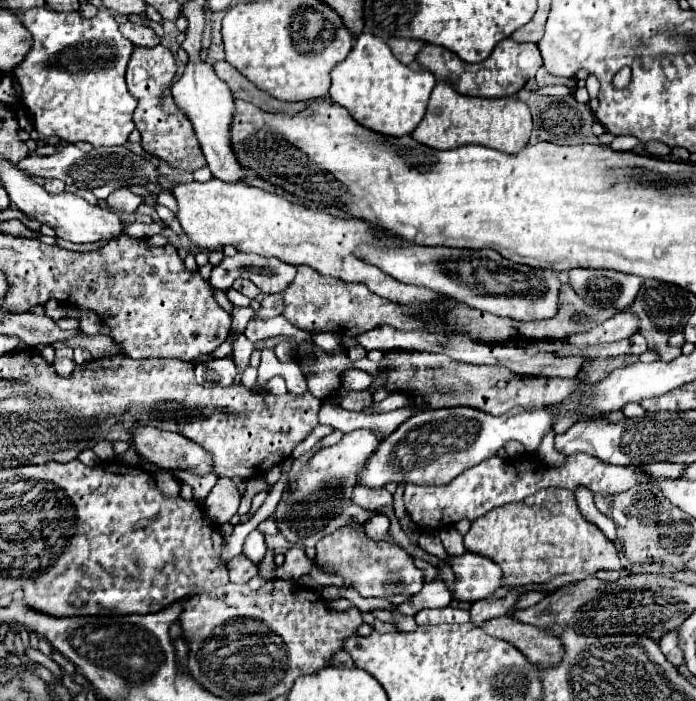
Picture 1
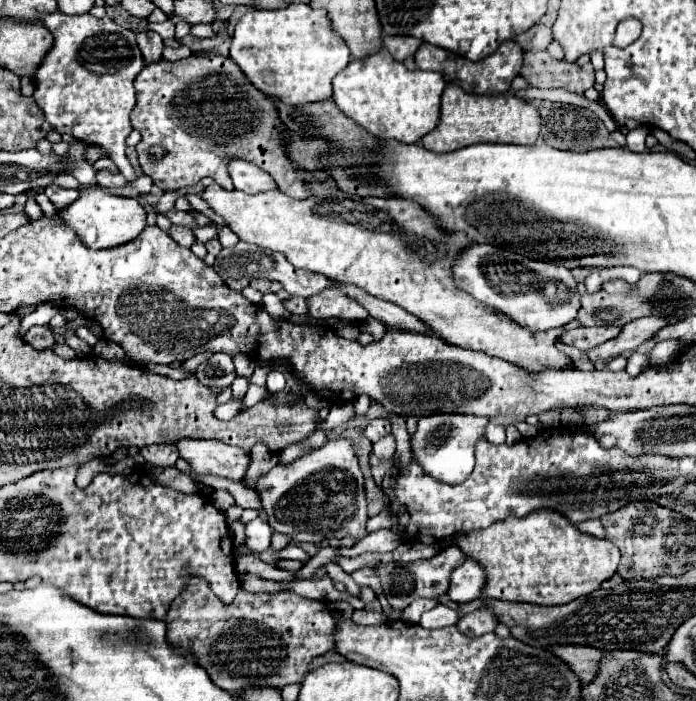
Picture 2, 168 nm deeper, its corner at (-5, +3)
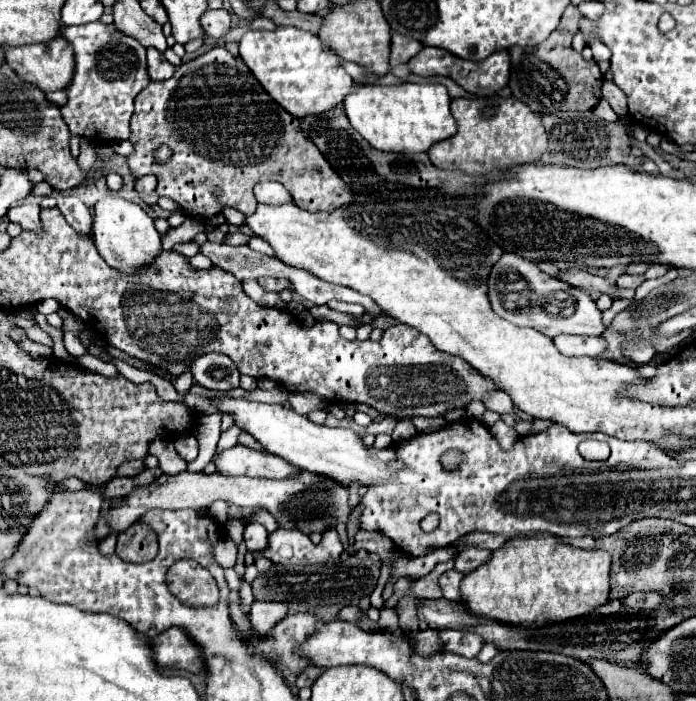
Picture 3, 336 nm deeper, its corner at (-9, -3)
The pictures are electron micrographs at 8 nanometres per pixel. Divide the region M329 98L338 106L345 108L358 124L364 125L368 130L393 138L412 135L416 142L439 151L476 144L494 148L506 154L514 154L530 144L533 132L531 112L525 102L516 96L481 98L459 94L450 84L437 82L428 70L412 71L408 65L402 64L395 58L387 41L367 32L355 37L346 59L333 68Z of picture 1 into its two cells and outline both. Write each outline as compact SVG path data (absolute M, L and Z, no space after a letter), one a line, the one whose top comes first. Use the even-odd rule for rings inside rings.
M363 32L355 37L346 59L333 68L329 98L338 106L345 108L358 124L364 125L368 130L382 134L382 136L400 138L411 135L416 126L420 124L426 114L428 101L436 84L436 78L428 70L412 71L408 65L402 64L395 58L387 45L387 41Z
M437 82L428 101L424 118L412 132L412 138L427 148L446 151L468 144L494 148L506 154L520 152L529 145L533 119L528 106L516 96L481 98L459 94L446 82Z

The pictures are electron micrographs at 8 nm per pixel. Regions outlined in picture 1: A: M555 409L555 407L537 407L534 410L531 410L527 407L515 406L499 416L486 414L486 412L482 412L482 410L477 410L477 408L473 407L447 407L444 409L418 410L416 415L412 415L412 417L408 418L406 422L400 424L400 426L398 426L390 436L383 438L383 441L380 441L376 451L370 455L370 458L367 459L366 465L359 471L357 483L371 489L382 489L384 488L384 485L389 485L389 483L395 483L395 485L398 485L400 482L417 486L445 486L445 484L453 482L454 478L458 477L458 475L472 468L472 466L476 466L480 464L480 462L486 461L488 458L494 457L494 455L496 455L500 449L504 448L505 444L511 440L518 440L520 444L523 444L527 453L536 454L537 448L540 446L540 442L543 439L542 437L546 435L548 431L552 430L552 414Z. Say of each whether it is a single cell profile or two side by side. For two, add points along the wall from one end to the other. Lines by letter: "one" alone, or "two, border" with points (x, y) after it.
A: one

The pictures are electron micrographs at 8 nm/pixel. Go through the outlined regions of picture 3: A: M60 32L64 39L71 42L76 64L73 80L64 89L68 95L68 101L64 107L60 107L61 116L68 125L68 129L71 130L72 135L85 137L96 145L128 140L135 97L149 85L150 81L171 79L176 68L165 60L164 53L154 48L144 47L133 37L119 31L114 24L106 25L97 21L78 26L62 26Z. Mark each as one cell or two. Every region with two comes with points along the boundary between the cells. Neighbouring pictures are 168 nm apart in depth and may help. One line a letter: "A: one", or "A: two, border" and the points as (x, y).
A: two, border (146, 48), (146, 70), (150, 80)

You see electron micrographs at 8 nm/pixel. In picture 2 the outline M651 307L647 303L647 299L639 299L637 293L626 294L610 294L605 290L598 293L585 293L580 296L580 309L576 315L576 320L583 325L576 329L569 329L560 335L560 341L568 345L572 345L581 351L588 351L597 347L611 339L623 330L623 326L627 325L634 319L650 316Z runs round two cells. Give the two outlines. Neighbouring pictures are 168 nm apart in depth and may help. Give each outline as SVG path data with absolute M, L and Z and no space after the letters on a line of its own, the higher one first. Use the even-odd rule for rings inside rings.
M605 290L598 293L585 293L580 296L580 309L576 315L576 320L583 327L599 327L599 326L624 326L634 319L650 316L651 307L647 303L647 299L639 299L637 293L626 294L610 294Z
M623 326L577 327L560 335L560 341L581 351L588 351L611 339L623 330Z

